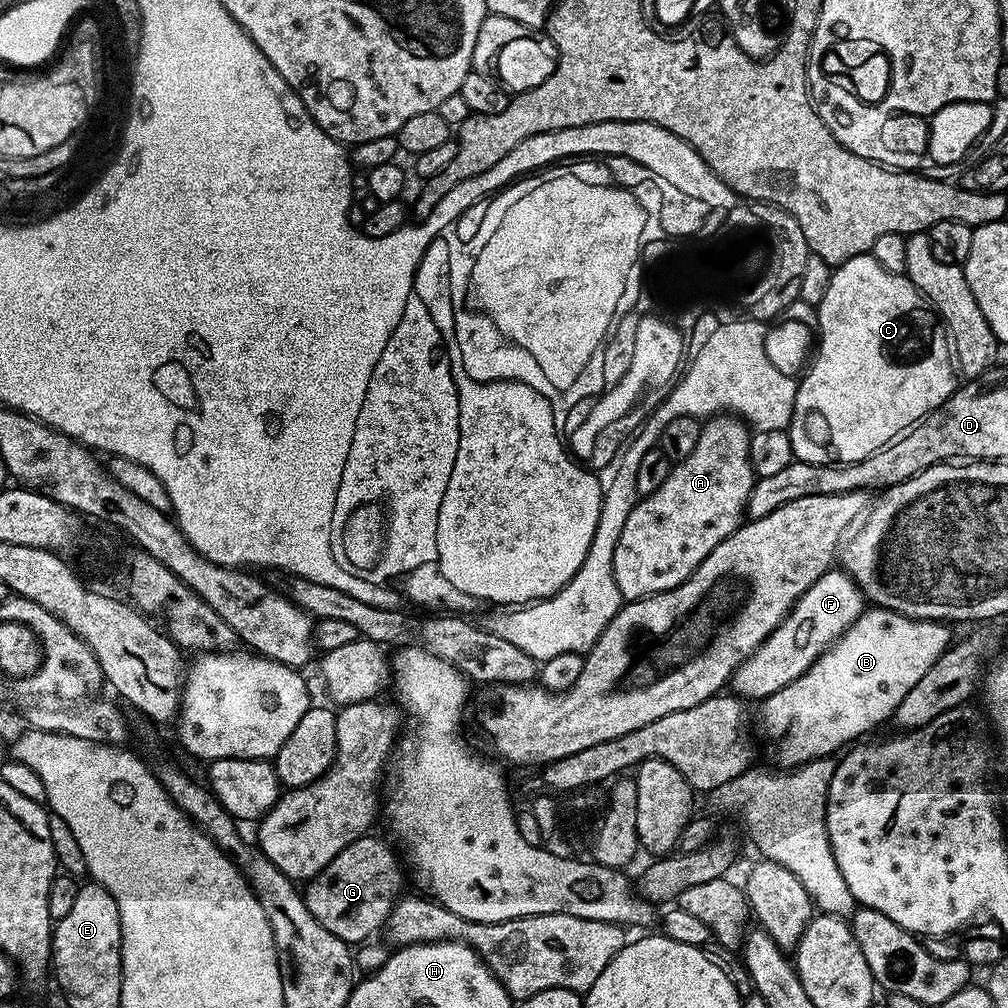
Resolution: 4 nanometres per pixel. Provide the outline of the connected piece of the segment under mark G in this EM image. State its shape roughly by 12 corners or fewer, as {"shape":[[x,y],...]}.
{"shape":[[369,834],[307,881],[310,914],[350,946],[385,927],[401,857]]}

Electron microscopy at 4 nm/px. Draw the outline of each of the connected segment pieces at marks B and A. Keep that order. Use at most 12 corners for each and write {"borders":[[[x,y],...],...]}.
{"borders":[[[864,611],[759,701],[791,770],[891,721],[951,627]],[[703,421],[614,546],[625,601],[677,588],[748,511],[749,425]]]}

